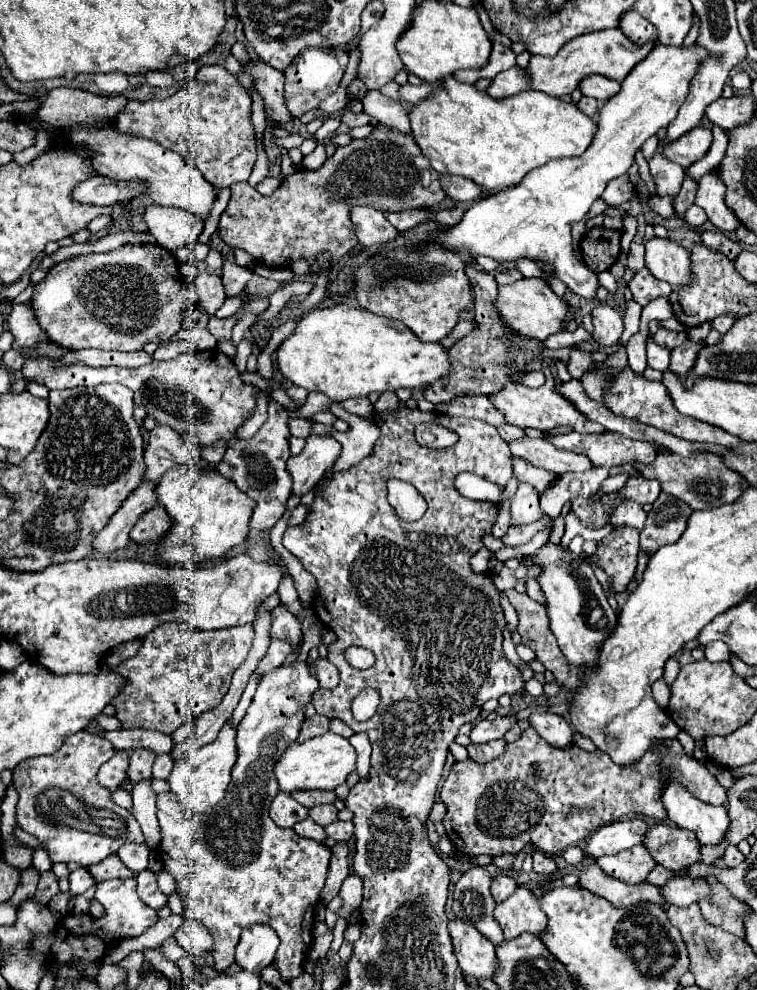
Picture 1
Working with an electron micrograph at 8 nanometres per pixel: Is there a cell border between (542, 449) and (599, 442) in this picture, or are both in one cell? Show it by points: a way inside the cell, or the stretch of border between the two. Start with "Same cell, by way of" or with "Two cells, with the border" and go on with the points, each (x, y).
Two cells, with the border (544, 437), (555, 445), (557, 449), (585, 455), (585, 457), (589, 458), (589, 461), (592, 461), (594, 467)

